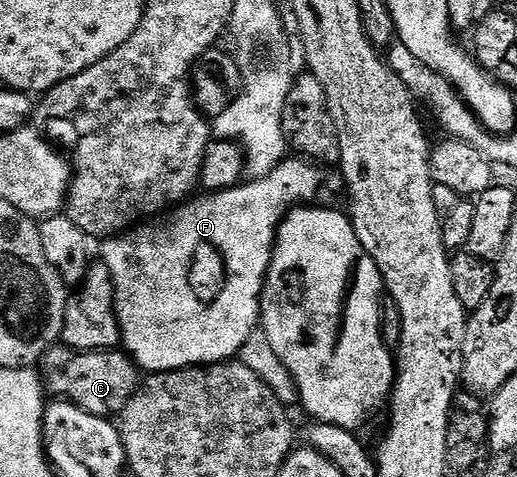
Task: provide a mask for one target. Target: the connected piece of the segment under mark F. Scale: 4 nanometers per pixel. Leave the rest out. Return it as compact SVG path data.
M292 156L270 171L267 177L248 180L248 183L245 181L226 190L205 193L203 195L205 198L193 197L135 228L129 228L113 237L103 239L98 254L99 257L104 257L101 258L103 265L108 266L112 273L112 283L116 289L116 319L120 321L120 341L123 349L141 371L185 370L187 366L207 366L214 362L226 362L239 355L242 344L246 344L246 340L257 329L260 321L260 294L264 290L264 275L267 274L268 264L272 261L272 247L276 241L278 223L289 210L301 204L311 203L315 199L312 197L320 190L319 168L321 169L319 165L303 157Z

